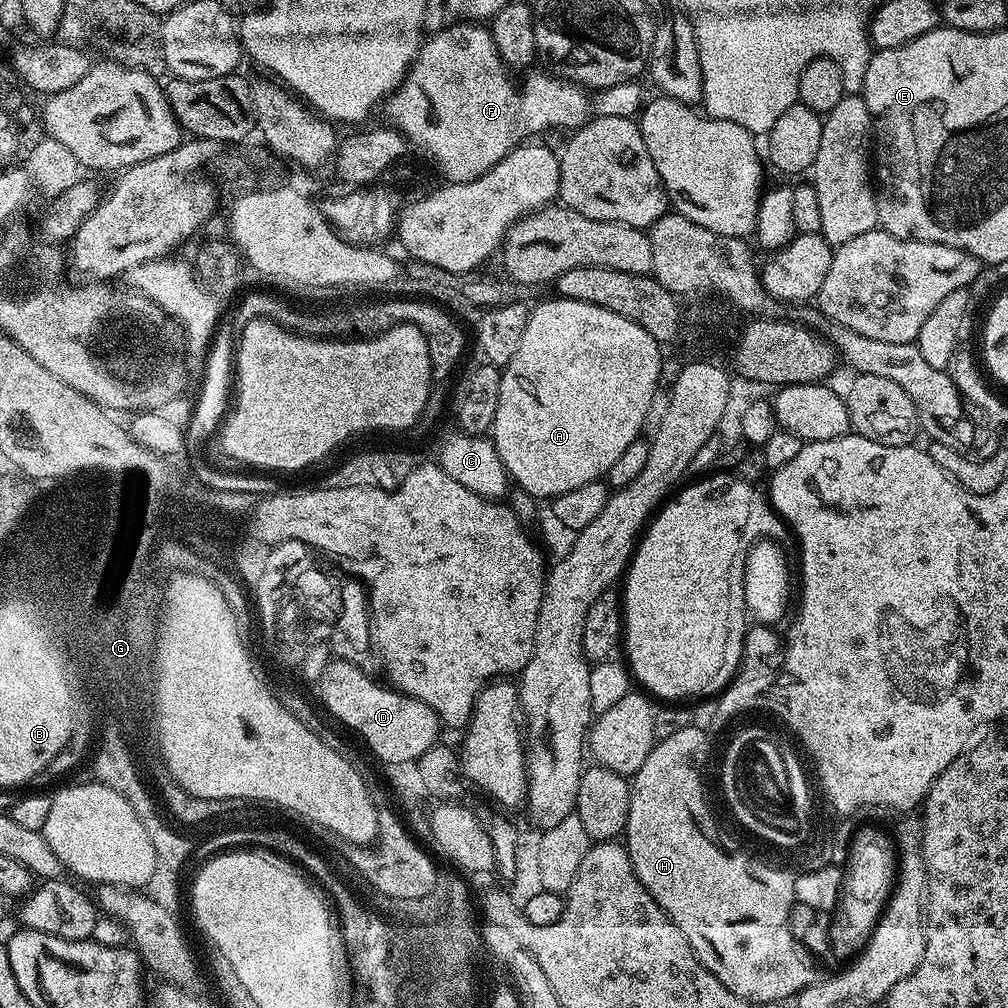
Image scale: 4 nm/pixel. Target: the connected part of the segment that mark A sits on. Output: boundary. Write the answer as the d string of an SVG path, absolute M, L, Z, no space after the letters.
M563 298L548 299L541 299L529 311L526 334L522 334L522 342L518 342L518 354L514 354L514 358L510 358L510 362L503 365L500 374L502 390L498 394L498 414L494 414L490 433L490 439L496 445L505 470L514 484L537 498L543 498L543 496L555 498L566 494L566 490L575 490L578 486L586 486L586 482L594 482L607 477L610 466L614 466L614 461L623 454L626 446L630 446L630 442L634 442L643 433L640 431L644 428L644 419L647 418L648 411L652 408L652 399L655 398L656 387L660 384L660 348L662 348L661 341L646 334L642 326L602 306Z

